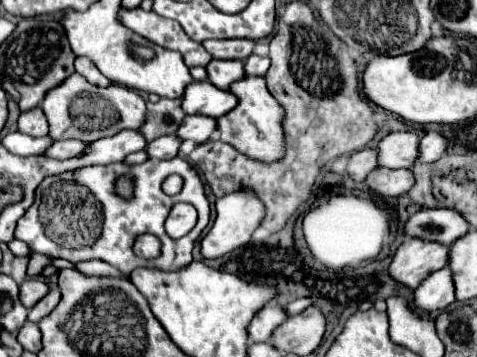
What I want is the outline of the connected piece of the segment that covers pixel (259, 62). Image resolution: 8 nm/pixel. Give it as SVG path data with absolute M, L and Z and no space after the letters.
M251 54L251 56L245 60L245 76L265 76L269 64L271 64L269 58Z

